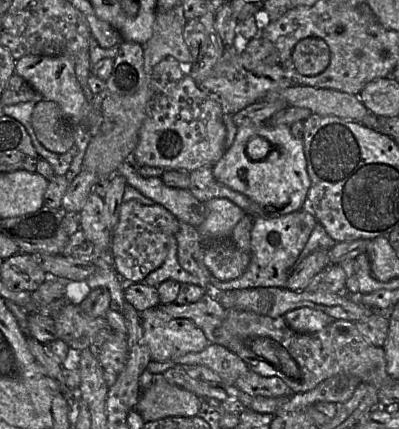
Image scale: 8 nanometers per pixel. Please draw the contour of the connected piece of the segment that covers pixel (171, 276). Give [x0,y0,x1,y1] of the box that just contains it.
[142,237,207,290]

